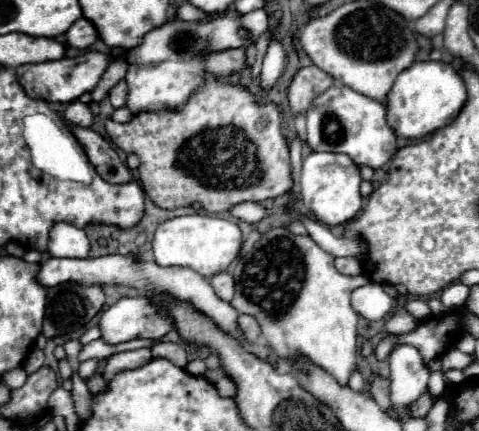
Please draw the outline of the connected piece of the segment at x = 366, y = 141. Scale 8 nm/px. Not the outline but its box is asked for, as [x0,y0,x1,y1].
[306,86,396,168]

